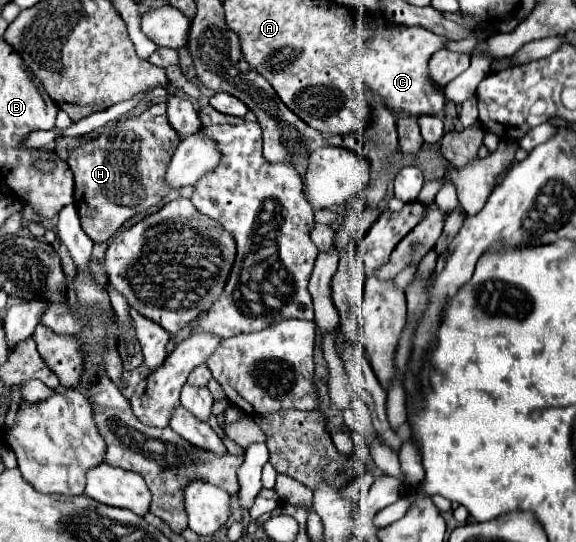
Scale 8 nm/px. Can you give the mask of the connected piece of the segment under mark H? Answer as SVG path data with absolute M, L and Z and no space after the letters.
M157 102L143 114L105 126L97 138L71 152L67 162L75 176L75 204L81 226L93 242L109 240L125 220L127 229L159 210L155 204L171 192L171 188L165 188L165 168L179 142L177 130L167 120L167 104Z

